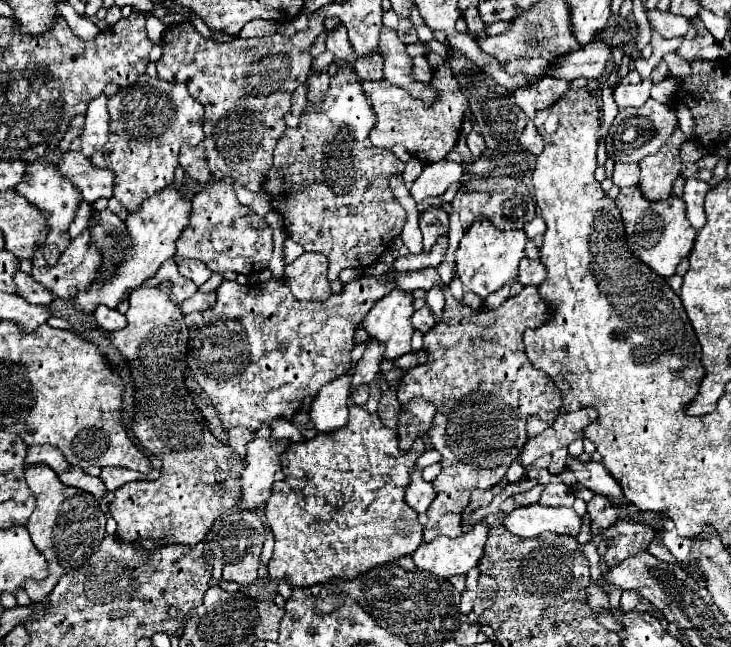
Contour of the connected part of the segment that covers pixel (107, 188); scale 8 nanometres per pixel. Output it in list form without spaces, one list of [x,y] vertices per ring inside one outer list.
[[[66,151],[62,159],[56,163],[58,171],[74,183],[82,191],[82,197],[88,203],[94,203],[100,197],[112,197],[112,185],[114,185],[114,173],[108,169],[98,169],[90,163],[88,157],[82,153]]]

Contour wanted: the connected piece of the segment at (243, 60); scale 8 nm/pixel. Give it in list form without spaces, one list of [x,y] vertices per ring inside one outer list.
[[[312,17],[308,21],[308,29],[296,33],[294,37],[284,37],[274,33],[270,37],[254,37],[254,39],[234,39],[230,43],[216,43],[212,39],[202,37],[192,23],[178,23],[166,27],[162,35],[162,49],[164,55],[156,63],[158,77],[166,79],[168,83],[186,83],[190,95],[202,103],[206,109],[204,113],[204,141],[198,143],[194,149],[180,151],[180,165],[184,167],[188,179],[196,183],[208,181],[222,181],[230,177],[232,181],[240,183],[250,191],[260,191],[262,177],[272,167],[272,151],[276,141],[282,137],[286,125],[284,115],[292,107],[292,93],[298,85],[306,83],[310,73],[310,45],[316,37],[324,31],[324,19]]]

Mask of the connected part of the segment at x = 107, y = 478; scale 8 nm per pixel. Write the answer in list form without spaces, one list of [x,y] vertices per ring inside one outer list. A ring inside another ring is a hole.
[[[102,467],[100,479],[106,485],[106,491],[116,491],[118,487],[130,483],[130,481],[140,481],[140,479],[158,479],[160,477],[160,469],[150,471],[148,475],[140,473],[140,471],[132,471],[132,469],[122,469],[122,467]]]

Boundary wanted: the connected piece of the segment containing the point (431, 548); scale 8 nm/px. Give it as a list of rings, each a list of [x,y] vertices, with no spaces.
[[[478,523],[472,527],[472,531],[456,539],[438,537],[430,543],[422,543],[412,559],[418,569],[446,579],[452,575],[466,575],[472,567],[476,567],[478,559],[482,557],[486,535],[488,527]]]

